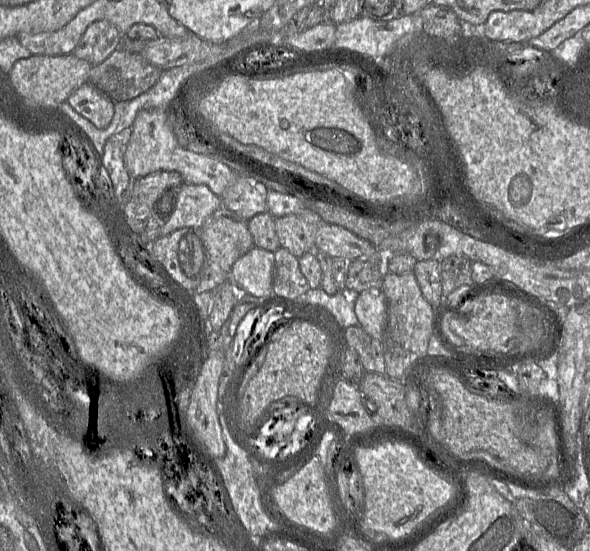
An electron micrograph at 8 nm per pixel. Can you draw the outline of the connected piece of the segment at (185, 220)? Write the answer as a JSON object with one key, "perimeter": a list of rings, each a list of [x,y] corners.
{"perimeter":[[[182,184],[175,190],[168,201],[162,201],[165,223],[160,236],[184,227],[202,227],[205,220],[222,207],[221,197],[205,185]]]}

